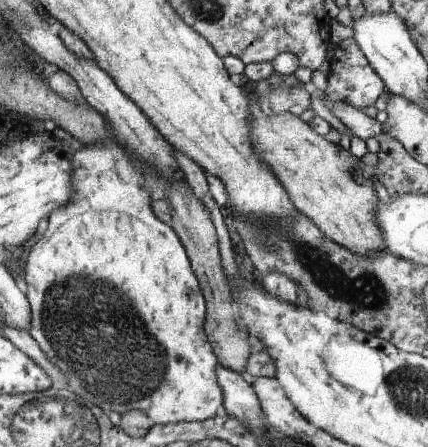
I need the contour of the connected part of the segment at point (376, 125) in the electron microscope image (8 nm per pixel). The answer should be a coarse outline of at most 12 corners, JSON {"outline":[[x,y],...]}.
{"outline":[[343,103],[329,110],[353,136],[368,140],[383,132],[383,123]]}

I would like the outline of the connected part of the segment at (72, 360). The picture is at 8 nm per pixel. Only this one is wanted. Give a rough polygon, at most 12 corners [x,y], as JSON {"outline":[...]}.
{"outline":[[110,139],[25,265],[68,389],[155,424],[223,407],[207,303]]}

